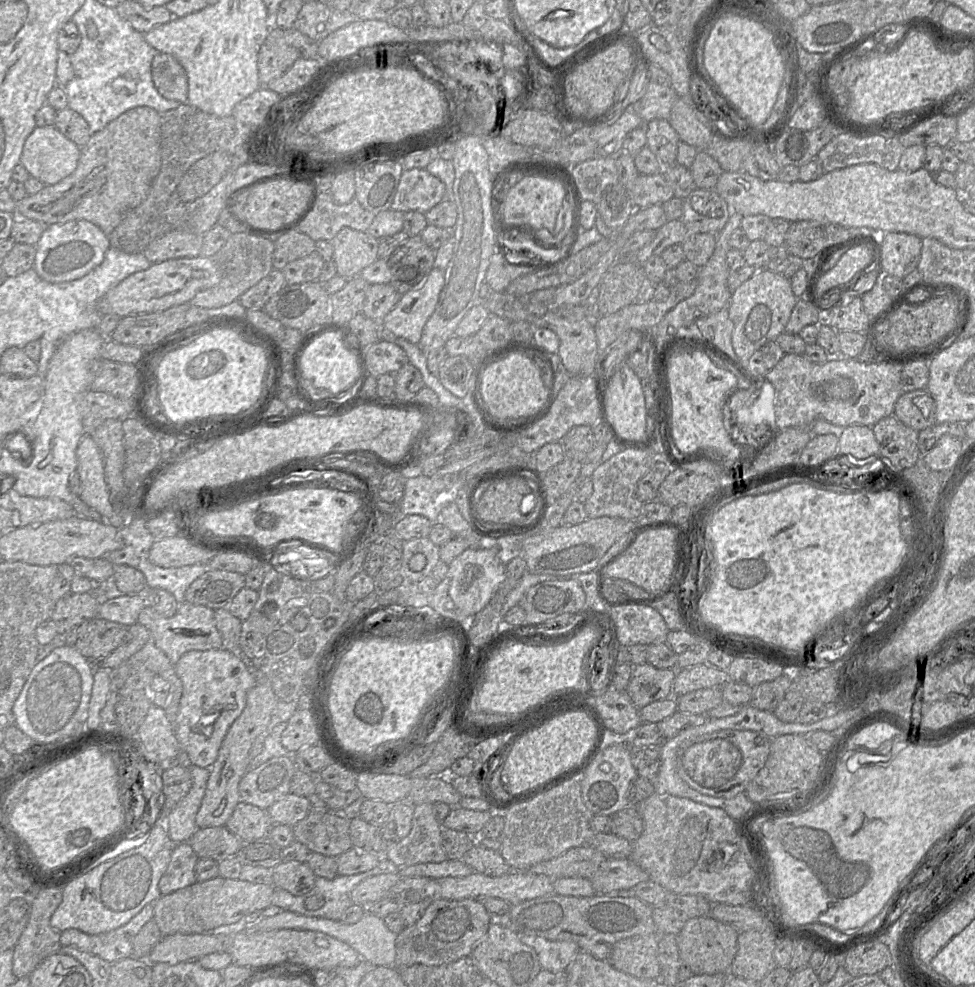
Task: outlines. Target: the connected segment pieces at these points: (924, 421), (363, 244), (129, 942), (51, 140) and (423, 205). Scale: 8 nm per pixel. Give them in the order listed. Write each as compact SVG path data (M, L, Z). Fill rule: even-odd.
M927 389L904 393L895 404L894 416L919 432L935 424L936 404Z
M342 228L331 240L337 274L350 279L377 259L379 240L368 232Z
M149 903L127 924L110 932L89 935L78 929L61 932L61 946L67 946L99 956L114 963L133 955L134 938L154 916L154 905Z
M54 125L38 127L25 140L20 163L29 175L45 185L55 184L77 167L81 147Z
M426 168L405 169L390 209L426 213L447 197L444 183Z

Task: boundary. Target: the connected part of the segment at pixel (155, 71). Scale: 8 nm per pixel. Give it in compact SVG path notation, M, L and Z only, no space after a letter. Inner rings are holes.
M158 52L152 61L151 73L154 85L163 97L187 103L187 75L172 55Z

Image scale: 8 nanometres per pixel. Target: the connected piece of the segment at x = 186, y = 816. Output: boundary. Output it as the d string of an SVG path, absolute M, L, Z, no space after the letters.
M189 764L192 787L164 818L169 838L174 844L189 842L198 829L195 818L201 806L210 769Z

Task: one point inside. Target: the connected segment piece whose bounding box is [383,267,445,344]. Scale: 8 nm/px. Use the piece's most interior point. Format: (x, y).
(407, 318)

